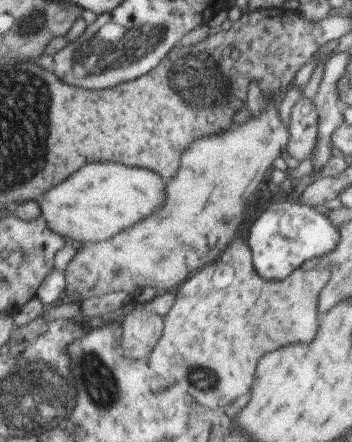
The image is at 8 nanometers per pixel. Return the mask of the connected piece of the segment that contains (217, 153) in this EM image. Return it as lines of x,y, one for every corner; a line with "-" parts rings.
280,97
268,99
268,107
259,117
251,115
248,123
231,125
233,128
221,132
221,136
201,138
187,148
181,156
175,178
167,180
166,200
161,209
110,239
77,246
77,253
64,270
65,294
69,301
83,302
117,290
130,294
137,294
145,288
157,288
161,293
176,291
185,279
212,263
229,246
242,222
247,204
257,198
263,175
286,150
290,137
289,126
284,125
278,115

